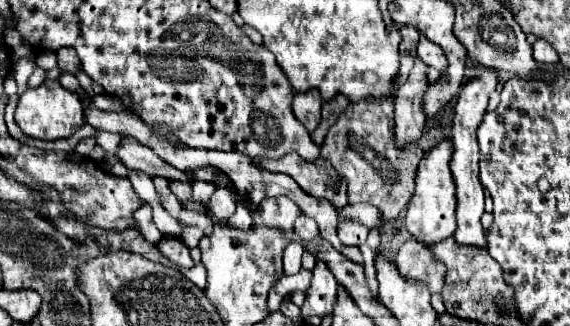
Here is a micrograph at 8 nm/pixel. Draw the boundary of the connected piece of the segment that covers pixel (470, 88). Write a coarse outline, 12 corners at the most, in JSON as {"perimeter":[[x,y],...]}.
{"perimeter":[[497,72],[463,84],[451,172],[459,246],[487,246],[477,130]]}

